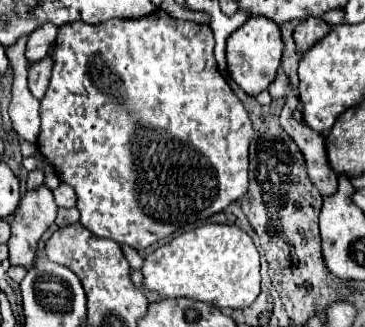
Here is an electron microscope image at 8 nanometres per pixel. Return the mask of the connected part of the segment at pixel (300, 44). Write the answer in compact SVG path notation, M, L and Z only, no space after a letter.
M307 17L295 27L293 39L301 53L305 53L311 45L315 45L319 39L323 39L331 31L331 25L323 21L321 17Z

